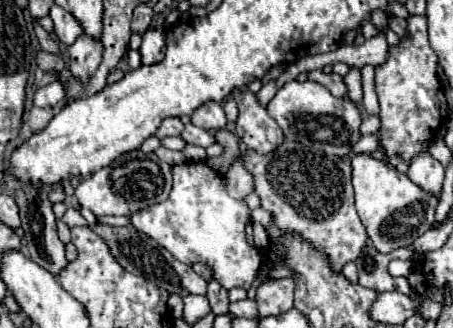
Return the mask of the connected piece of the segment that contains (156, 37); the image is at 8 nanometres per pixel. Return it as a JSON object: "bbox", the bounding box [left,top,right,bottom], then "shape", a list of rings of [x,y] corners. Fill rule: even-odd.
{"bbox":[140,28,164,64],"shape":[[[150,28],[146,30],[146,34],[142,36],[142,46],[140,46],[140,56],[142,56],[142,64],[154,64],[162,60],[164,54],[164,32]]]}

